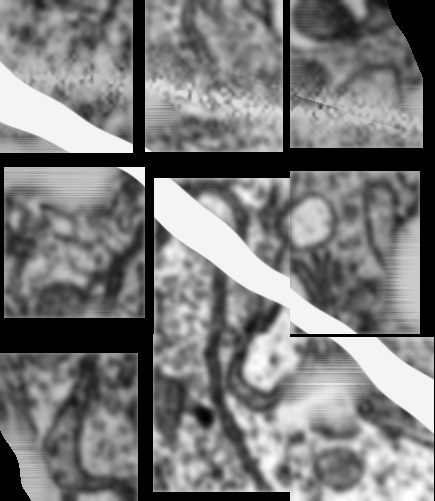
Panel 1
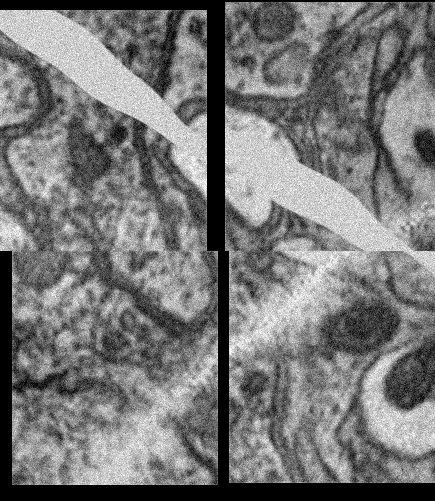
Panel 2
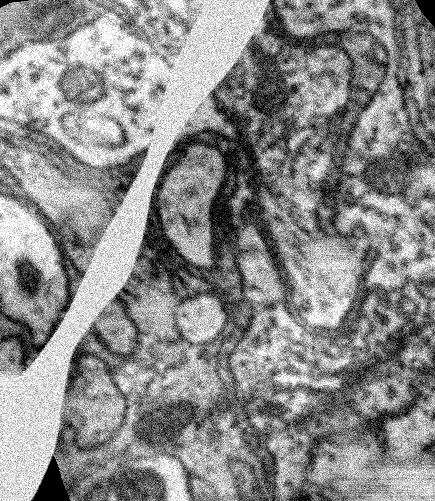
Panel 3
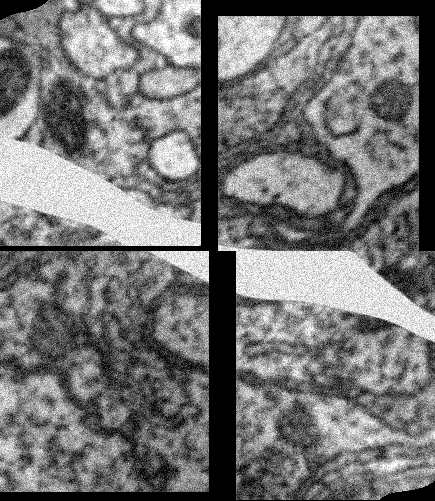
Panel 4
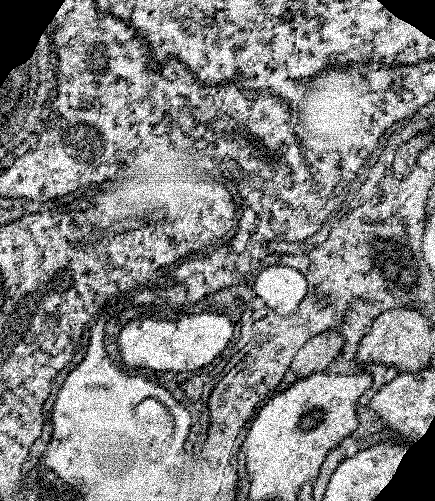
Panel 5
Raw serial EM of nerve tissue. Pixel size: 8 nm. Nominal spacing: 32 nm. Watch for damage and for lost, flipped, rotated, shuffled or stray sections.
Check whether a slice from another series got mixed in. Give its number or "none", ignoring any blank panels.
none

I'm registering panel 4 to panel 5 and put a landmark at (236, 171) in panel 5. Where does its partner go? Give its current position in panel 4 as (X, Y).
(138, 345)

